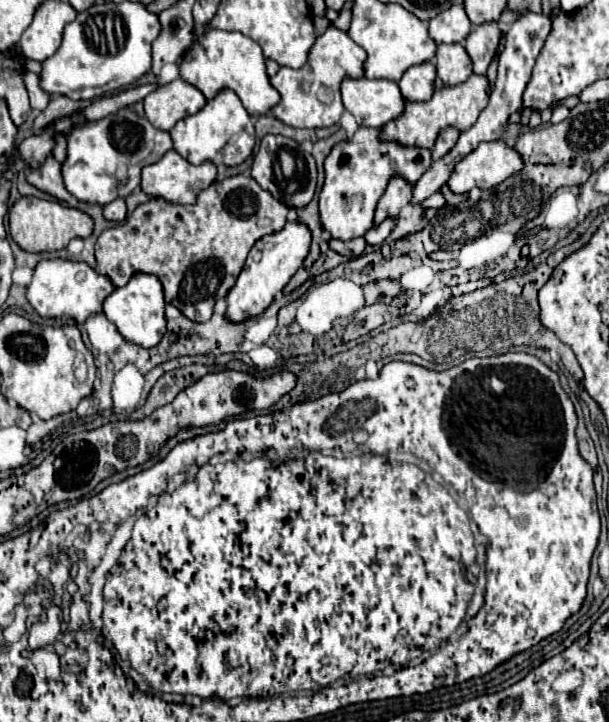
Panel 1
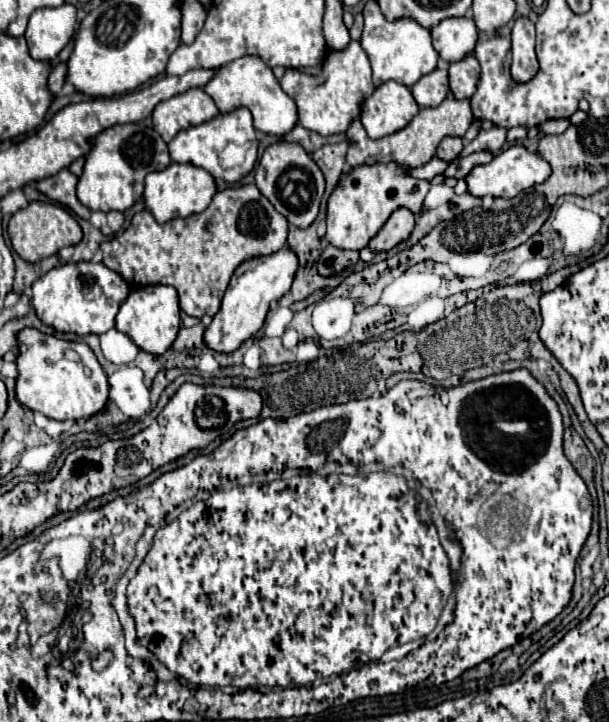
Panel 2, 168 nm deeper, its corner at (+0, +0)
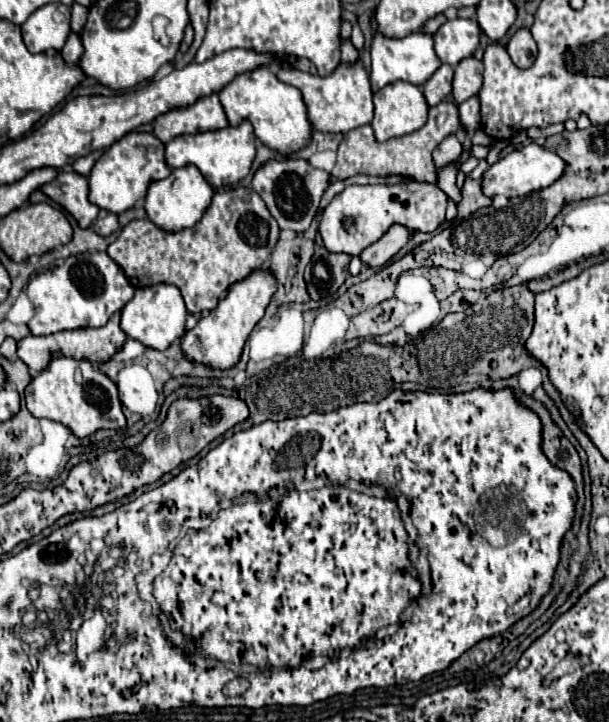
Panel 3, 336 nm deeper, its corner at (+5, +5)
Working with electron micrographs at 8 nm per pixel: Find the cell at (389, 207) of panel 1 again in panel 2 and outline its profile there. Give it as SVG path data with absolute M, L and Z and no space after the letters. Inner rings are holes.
M399 207L391 213L391 217L385 221L385 225L379 229L379 233L369 241L369 247L375 253L389 251L411 235L413 225L415 225L415 215L407 207Z

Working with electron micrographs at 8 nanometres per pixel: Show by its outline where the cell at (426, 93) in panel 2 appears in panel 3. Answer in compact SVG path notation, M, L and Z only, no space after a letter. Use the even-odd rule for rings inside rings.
M442 64L434 72L434 76L422 86L422 92L430 106L440 104L452 92L452 76L454 76L454 68L450 64Z

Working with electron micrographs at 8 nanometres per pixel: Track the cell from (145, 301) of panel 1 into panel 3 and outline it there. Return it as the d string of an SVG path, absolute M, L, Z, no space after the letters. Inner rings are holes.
M156 284L156 286L136 290L134 298L122 308L120 326L130 338L142 342L144 346L154 350L166 350L174 340L184 336L186 316L188 310L178 288L172 284Z

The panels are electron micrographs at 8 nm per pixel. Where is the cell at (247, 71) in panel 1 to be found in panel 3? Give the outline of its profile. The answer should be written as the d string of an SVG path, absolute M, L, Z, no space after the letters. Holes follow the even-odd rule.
M268 66L236 76L218 96L220 96L220 102L224 106L230 126L238 126L242 120L248 120L254 126L256 138L264 146L288 156L310 144L314 126L308 118L302 92L290 84L280 82L276 74L270 72Z

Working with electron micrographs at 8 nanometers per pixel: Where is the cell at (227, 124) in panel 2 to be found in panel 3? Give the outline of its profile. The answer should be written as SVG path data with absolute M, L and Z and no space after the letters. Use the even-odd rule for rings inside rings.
M242 122L238 128L230 126L224 130L202 132L202 134L194 134L194 136L184 134L166 144L166 164L170 168L182 168L182 166L194 164L210 186L226 188L248 176L254 156L256 156L254 140L256 138L254 138L250 122Z

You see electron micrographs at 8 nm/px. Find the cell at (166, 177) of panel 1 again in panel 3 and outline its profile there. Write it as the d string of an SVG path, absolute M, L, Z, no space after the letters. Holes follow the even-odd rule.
M184 166L184 168L176 168L172 170L172 174L164 180L152 182L148 196L146 196L146 216L152 224L156 224L158 228L166 230L166 232L180 232L184 228L192 228L206 212L206 208L210 206L214 196L214 188L210 184L206 184L204 176L198 172L198 168L194 166Z

